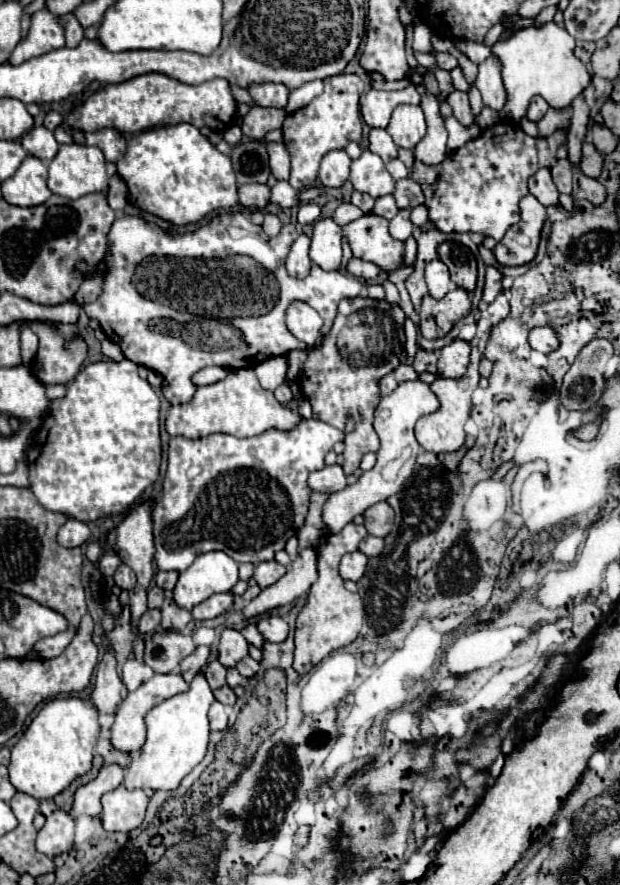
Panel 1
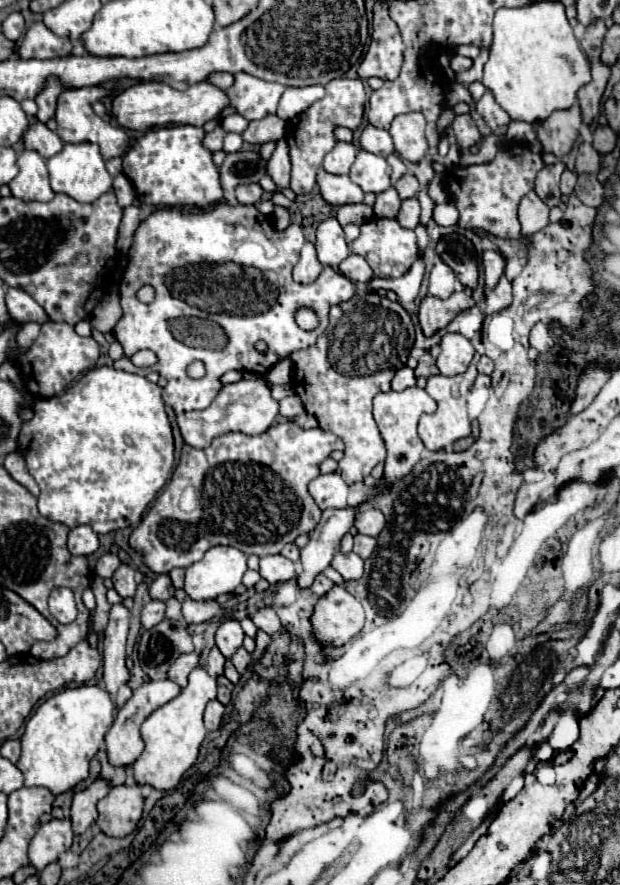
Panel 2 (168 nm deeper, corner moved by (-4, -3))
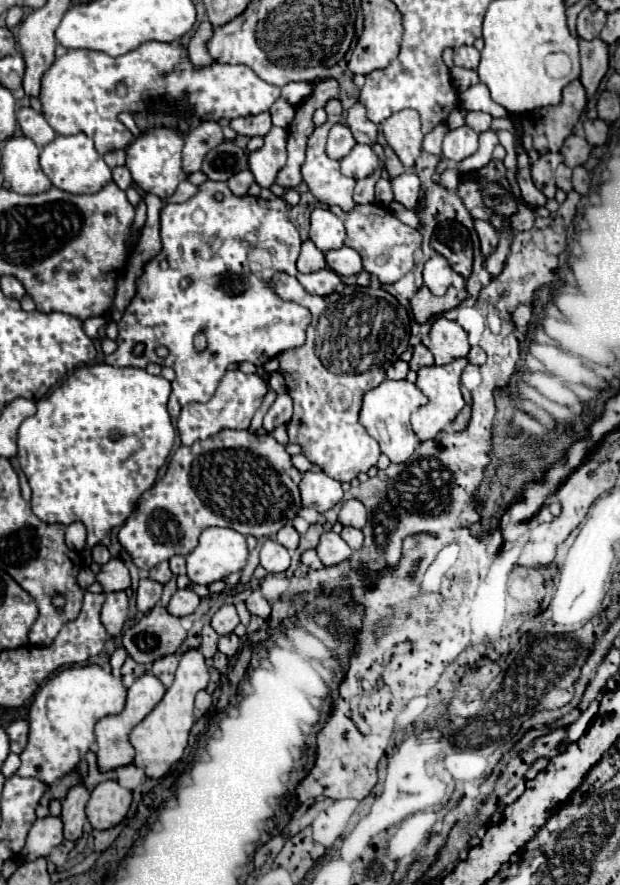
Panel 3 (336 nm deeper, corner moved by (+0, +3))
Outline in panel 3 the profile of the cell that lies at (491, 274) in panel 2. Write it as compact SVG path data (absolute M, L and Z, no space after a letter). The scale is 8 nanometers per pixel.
M475 221L475 229L477 229L479 241L481 241L481 253L487 259L489 253L493 253L493 249L497 249L497 243L499 243L497 231L489 221Z

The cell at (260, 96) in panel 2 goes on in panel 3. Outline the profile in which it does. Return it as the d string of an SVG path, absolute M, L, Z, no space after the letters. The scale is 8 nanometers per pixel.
M149 41L119 57L87 49L67 51L63 57L57 57L43 75L39 101L47 123L59 135L85 133L95 141L97 153L105 155L113 149L125 149L133 141L131 131L117 119L119 111L169 111L189 97L197 117L203 121L219 121L221 117L235 119L269 111L279 95L281 89L277 85L261 81L261 77L245 65L213 63L211 67L195 71L185 49Z

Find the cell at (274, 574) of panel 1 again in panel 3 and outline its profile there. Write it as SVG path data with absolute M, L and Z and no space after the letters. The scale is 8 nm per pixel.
M267 539L261 547L261 565L269 573L279 573L289 567L289 551L275 539Z

